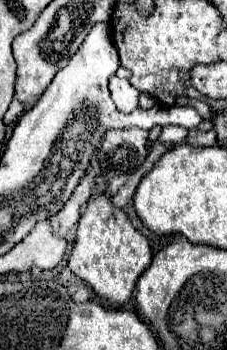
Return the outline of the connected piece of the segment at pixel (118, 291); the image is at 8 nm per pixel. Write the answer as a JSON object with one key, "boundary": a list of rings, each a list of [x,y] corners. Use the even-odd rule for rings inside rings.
{"boundary":[[[93,193],[79,217],[75,247],[69,255],[69,269],[83,279],[93,291],[109,303],[123,305],[153,257],[147,237],[143,237],[127,217],[127,213],[111,203],[105,193]]]}

